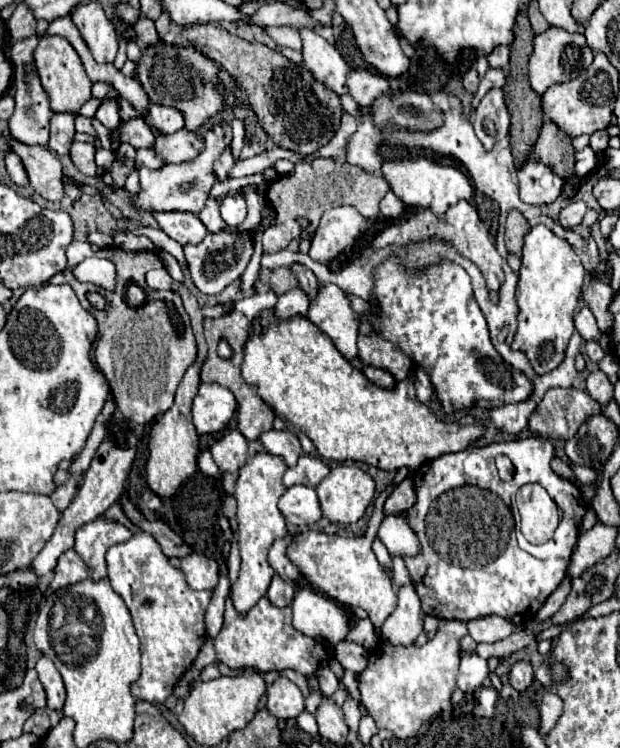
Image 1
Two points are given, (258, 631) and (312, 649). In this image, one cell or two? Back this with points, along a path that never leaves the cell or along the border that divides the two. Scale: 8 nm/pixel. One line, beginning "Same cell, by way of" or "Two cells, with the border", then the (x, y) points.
Same cell, by way of (282, 654)

